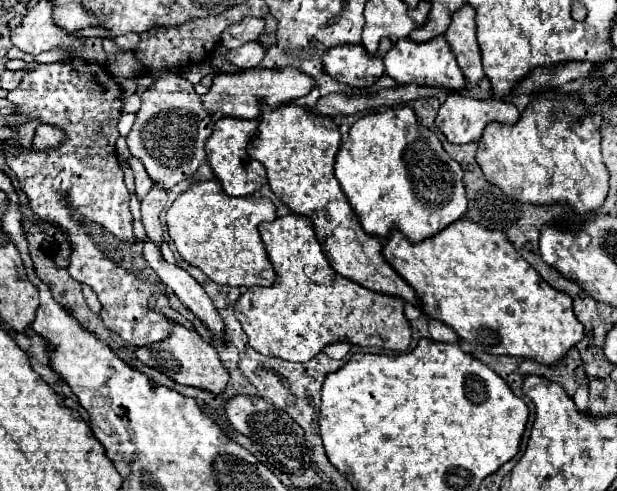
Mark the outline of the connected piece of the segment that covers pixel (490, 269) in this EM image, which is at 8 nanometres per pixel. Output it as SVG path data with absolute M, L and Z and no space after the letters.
M460 219L448 225L444 233L438 233L416 245L408 243L402 233L394 231L392 237L388 237L382 255L392 265L392 269L416 291L418 303L426 317L452 327L460 339L476 347L480 347L482 341L488 341L482 335L494 335L496 343L484 345L484 349L492 355L530 357L542 365L558 365L560 357L564 357L564 353L568 353L568 349L572 349L584 337L584 327L572 311L572 299L566 293L552 289L536 273L536 269L532 269L516 253L512 243L508 243L500 231L490 231L470 219Z

